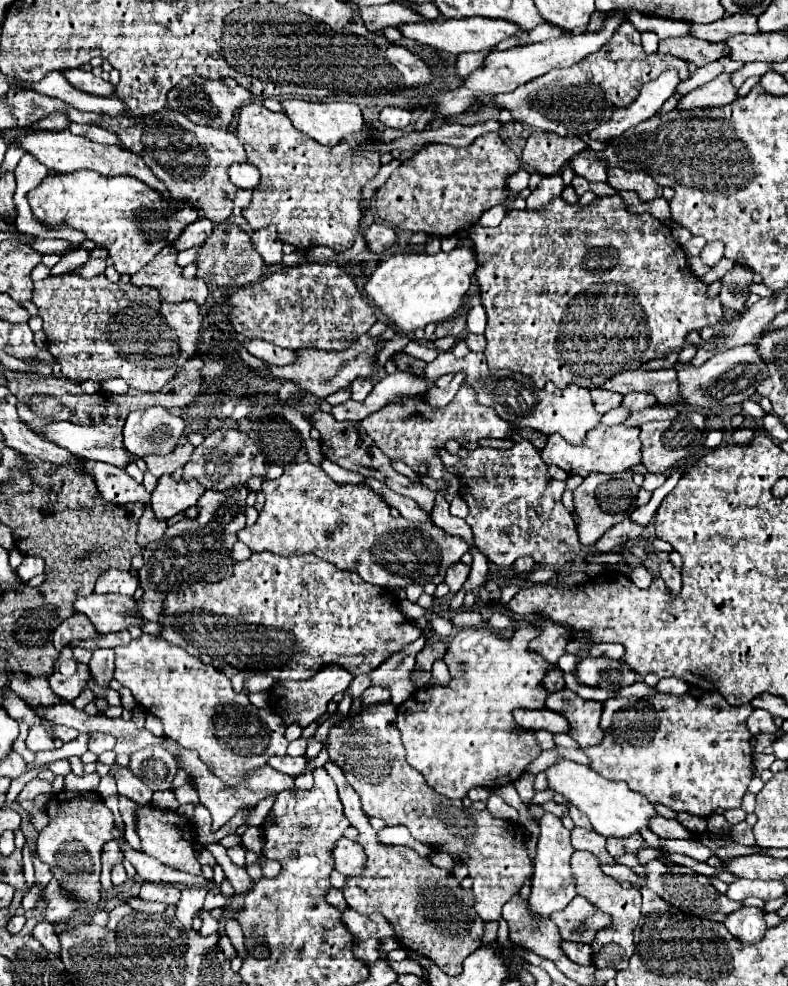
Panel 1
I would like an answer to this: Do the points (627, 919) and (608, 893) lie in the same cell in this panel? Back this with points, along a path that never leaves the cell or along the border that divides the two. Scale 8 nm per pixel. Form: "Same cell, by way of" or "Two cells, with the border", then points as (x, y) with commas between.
Same cell, by way of (623, 916)

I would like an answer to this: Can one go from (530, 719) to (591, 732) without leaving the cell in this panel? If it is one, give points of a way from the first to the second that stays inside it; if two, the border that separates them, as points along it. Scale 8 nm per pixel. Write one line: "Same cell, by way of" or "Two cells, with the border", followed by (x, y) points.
Two cells, with the border (545, 707), (548, 708), (548, 710), (558, 712), (558, 714), (561, 714), (564, 718), (566, 718), (569, 726), (568, 733)

